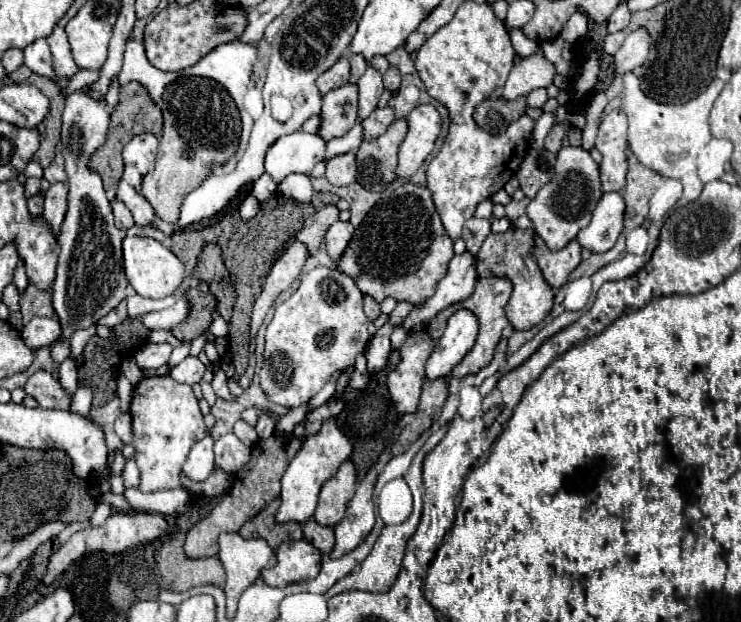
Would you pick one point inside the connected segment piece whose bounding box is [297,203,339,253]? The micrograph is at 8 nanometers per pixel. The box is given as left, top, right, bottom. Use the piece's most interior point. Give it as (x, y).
(316, 226)

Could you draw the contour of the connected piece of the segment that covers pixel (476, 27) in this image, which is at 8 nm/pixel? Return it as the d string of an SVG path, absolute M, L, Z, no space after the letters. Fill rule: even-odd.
M475 1L461 3L455 17L445 27L441 27L433 37L429 37L415 55L415 67L427 87L427 93L433 99L441 101L449 109L449 115L451 115L449 135L447 135L439 155L427 167L427 189L433 195L437 213L439 213L443 227L451 239L461 237L463 223L469 217L473 217L475 207L481 201L489 199L493 193L497 193L507 183L507 179L511 179L513 173L517 173L517 169L527 153L527 147L531 141L531 131L535 125L529 115L523 115L519 121L513 121L509 125L507 133L503 133L503 135L489 135L473 121L475 107L481 101L485 101L499 85L505 85L505 79L509 75L509 69L513 67L513 61L515 61L515 51L513 51L513 45L511 45L505 25L497 19L497 15L489 7L489 3L479 5Z

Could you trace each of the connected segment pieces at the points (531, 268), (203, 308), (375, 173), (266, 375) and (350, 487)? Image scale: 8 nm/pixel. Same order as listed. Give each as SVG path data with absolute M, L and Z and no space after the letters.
M513 227L505 233L491 233L477 253L477 271L481 277L487 277L487 275L501 277L503 275L503 277L511 279L513 293L511 293L511 299L509 299L505 311L507 311L509 323L517 331L527 331L527 329L539 325L549 315L549 311L553 307L553 297L555 297L551 285L543 279L541 269L533 261L535 259L531 255L533 239L535 239L533 229L523 231L523 229Z
M203 281L197 287L189 289L187 299L191 303L189 317L181 325L171 329L171 333L181 341L193 341L195 337L209 331L209 325L215 315L215 305L217 305L207 283L203 283Z
M397 119L381 137L361 143L357 151L357 181L363 187L379 193L397 179L397 149L405 135L407 119Z
M317 267L309 271L299 289L275 309L267 325L265 365L259 381L271 403L287 409L307 403L335 371L355 363L357 353L369 341L367 315L363 313L363 293L355 281L339 269Z
M345 461L339 471L323 485L319 495L319 505L315 511L315 521L325 527L335 527L345 517L347 501L355 495L355 467Z

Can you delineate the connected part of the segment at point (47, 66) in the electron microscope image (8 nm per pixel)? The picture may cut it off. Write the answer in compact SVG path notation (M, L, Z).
M37 39L37 41L31 43L29 47L25 47L23 53L25 53L25 65L27 65L33 73L57 81L59 87L67 87L69 81L57 77L55 71L53 71L53 67L51 67L51 51L49 51L49 45L47 45L45 39Z

